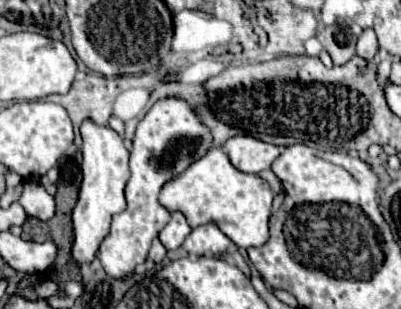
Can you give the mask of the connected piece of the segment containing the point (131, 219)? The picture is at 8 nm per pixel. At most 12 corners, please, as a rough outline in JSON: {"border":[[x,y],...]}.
{"border":[[181,98],[139,122],[99,262],[125,280],[171,218],[161,186],[213,148]]}

